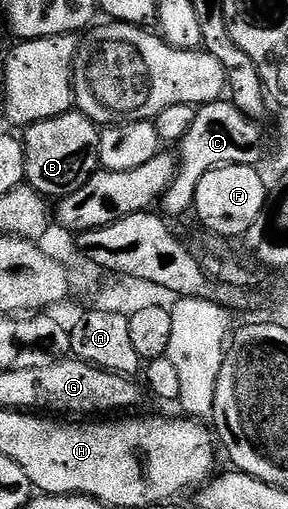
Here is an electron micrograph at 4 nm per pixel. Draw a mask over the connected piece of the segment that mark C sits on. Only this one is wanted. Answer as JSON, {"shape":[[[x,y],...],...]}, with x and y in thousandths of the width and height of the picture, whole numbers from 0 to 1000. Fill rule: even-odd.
{"shape":[[[767,193],[705,206],[681,222],[674,248],[646,255],[646,271],[632,271],[618,285],[611,348],[566,381],[566,422],[583,428],[639,424],[649,417],[656,422],[681,399],[688,358],[701,358],[729,334],[785,326],[899,324],[899,314],[917,306],[917,259],[903,250],[892,238],[840,224],[840,216],[826,216],[788,194]]]}

